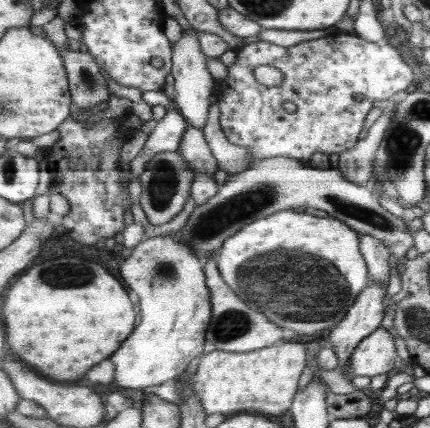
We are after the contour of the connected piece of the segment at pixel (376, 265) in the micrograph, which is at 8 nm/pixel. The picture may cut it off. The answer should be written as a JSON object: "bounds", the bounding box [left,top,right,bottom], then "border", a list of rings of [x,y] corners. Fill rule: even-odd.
{"bounds":[362,234,391,285],"border":[[[363,234],[362,240],[363,256],[367,260],[372,284],[388,285],[391,269],[388,248],[380,242],[379,238],[374,238],[367,234]]]}

